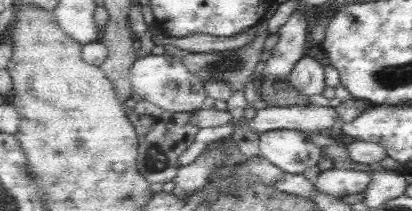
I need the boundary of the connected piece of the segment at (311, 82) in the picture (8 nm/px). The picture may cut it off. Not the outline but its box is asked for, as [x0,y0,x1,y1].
[289,55,324,96]

